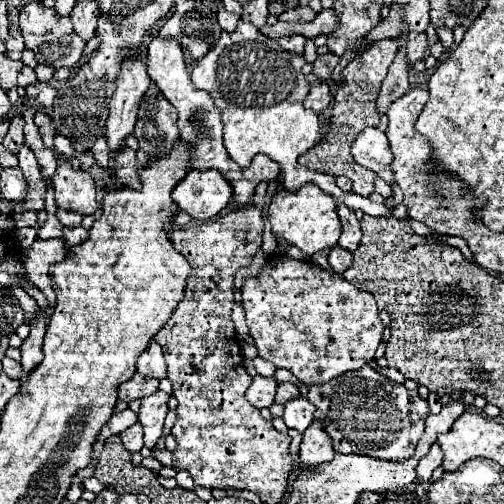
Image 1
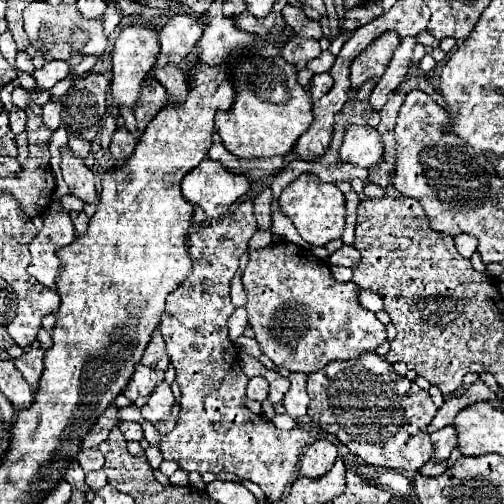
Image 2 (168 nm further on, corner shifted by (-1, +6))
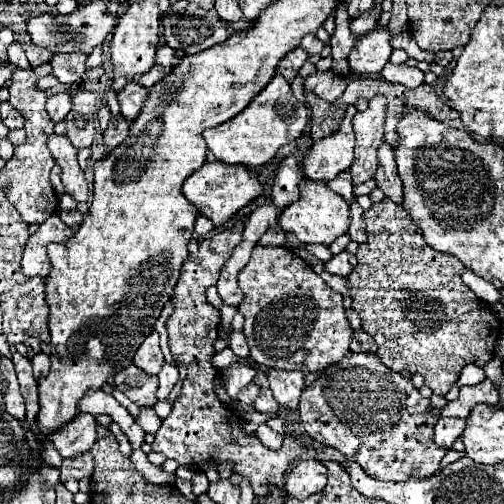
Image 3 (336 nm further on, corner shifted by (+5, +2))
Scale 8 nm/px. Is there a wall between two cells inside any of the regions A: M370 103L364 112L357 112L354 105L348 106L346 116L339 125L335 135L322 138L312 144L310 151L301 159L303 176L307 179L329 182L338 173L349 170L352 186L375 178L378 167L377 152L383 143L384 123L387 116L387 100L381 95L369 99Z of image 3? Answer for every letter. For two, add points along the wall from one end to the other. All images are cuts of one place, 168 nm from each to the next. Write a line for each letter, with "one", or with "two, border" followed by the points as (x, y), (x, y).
A: two, border (357, 112), (351, 118), (354, 145), (353, 160), (349, 169)

